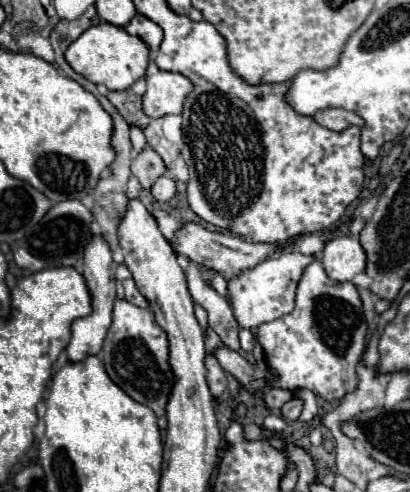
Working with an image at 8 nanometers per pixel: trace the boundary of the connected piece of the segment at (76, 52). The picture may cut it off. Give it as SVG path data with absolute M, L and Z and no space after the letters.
M100 22L96 26L90 26L84 30L84 34L70 44L66 50L66 60L74 68L74 72L82 74L94 84L104 84L108 90L124 92L128 90L136 80L144 78L148 62L150 62L150 48L142 38L136 38L128 34L124 28Z

